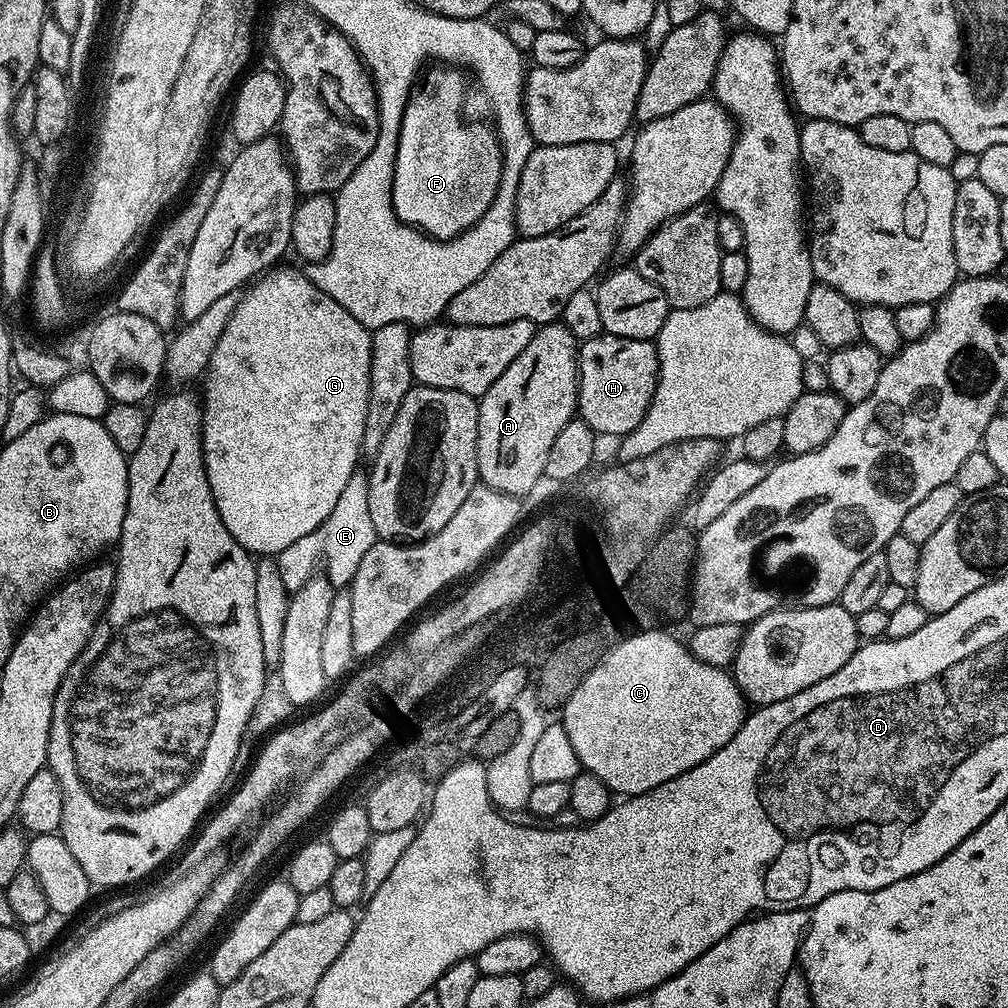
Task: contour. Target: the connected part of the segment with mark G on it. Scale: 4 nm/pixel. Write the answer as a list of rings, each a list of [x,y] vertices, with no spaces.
[[[281,266],[273,267],[267,274],[261,275],[259,279],[241,295],[234,314],[230,314],[230,322],[226,322],[226,330],[222,330],[222,338],[218,338],[218,346],[214,346],[214,354],[208,363],[208,370],[202,377],[202,385],[204,384],[202,407],[204,413],[202,414],[202,434],[200,437],[202,438],[202,450],[204,451],[206,478],[210,482],[212,497],[218,506],[218,514],[222,518],[226,530],[230,530],[230,534],[234,534],[234,538],[249,554],[255,554],[260,558],[275,557],[278,552],[285,550],[286,546],[293,545],[294,542],[297,542],[298,538],[303,538],[306,534],[310,534],[311,531],[314,531],[323,523],[327,516],[331,514],[331,511],[334,510],[335,502],[341,497],[342,490],[345,489],[346,482],[350,479],[350,474],[354,472],[362,460],[362,453],[360,451],[360,447],[362,446],[362,426],[366,426],[366,410],[368,409],[368,395],[370,394],[372,332],[364,328],[362,322],[358,322],[358,318],[354,318],[354,314],[346,314],[346,310],[342,310],[342,306],[338,306],[338,302],[334,302],[334,298],[330,298],[330,294],[322,294],[322,290],[318,290],[318,286],[314,286],[314,282],[310,282],[310,278],[301,271],[301,269],[299,272],[296,268],[280,267]]]

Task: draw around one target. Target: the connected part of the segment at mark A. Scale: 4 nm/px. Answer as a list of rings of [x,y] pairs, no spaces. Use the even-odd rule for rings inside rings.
[[[563,322],[539,325],[534,338],[530,338],[530,342],[526,342],[526,350],[522,350],[522,354],[518,354],[518,358],[514,358],[514,362],[510,362],[510,366],[506,366],[506,370],[502,370],[502,378],[498,378],[498,382],[494,382],[494,386],[490,386],[490,390],[486,390],[486,394],[479,397],[480,413],[478,414],[478,450],[476,451],[476,461],[478,462],[478,476],[483,484],[499,492],[505,492],[506,494],[520,498],[530,490],[530,486],[533,486],[538,478],[545,476],[546,457],[550,455],[550,445],[554,443],[554,438],[558,438],[558,433],[562,430],[562,426],[566,426],[566,422],[570,422],[577,415],[577,383],[578,342],[574,338],[574,334],[570,334],[570,330]]]

